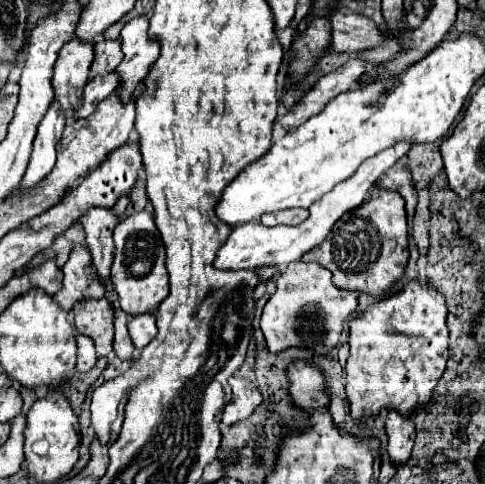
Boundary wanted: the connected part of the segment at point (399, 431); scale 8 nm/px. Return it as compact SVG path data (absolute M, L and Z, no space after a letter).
M392 410L388 412L384 428L388 434L390 460L394 464L404 464L408 460L408 454L412 454L412 446L414 446L414 422Z

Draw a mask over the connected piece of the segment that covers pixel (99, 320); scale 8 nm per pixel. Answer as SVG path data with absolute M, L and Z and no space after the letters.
M108 298L84 300L74 306L76 330L90 336L96 344L96 354L106 358L114 348L114 306Z

